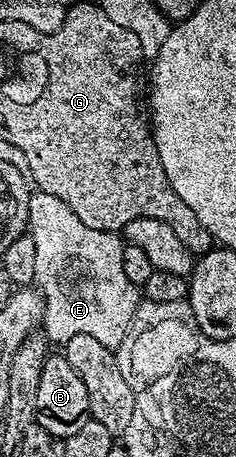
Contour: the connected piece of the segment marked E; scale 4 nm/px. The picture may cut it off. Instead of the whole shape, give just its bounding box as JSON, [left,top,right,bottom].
[27,189,141,350]

